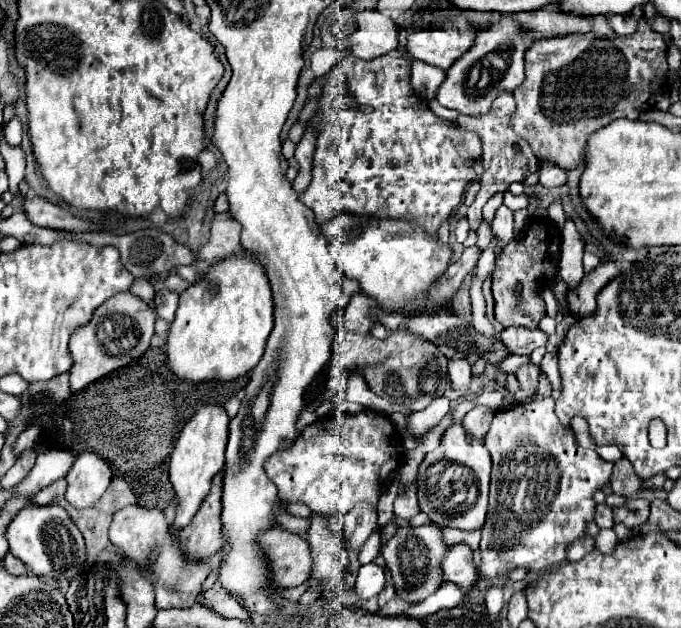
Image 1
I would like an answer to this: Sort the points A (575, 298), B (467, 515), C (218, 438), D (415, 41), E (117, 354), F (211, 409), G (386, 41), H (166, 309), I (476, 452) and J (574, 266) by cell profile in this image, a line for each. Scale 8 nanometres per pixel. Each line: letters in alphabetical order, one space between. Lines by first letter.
A
B I
C F
D
E
G
H
J

